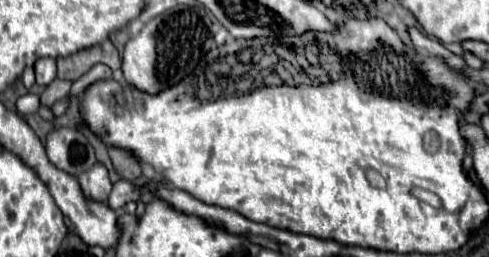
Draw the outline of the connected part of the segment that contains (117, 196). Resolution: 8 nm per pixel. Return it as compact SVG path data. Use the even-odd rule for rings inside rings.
M119 180L119 182L113 184L111 196L109 196L109 206L113 210L119 210L127 202L139 200L139 198L141 198L141 188L139 186L135 186L133 182L127 182L127 180Z

